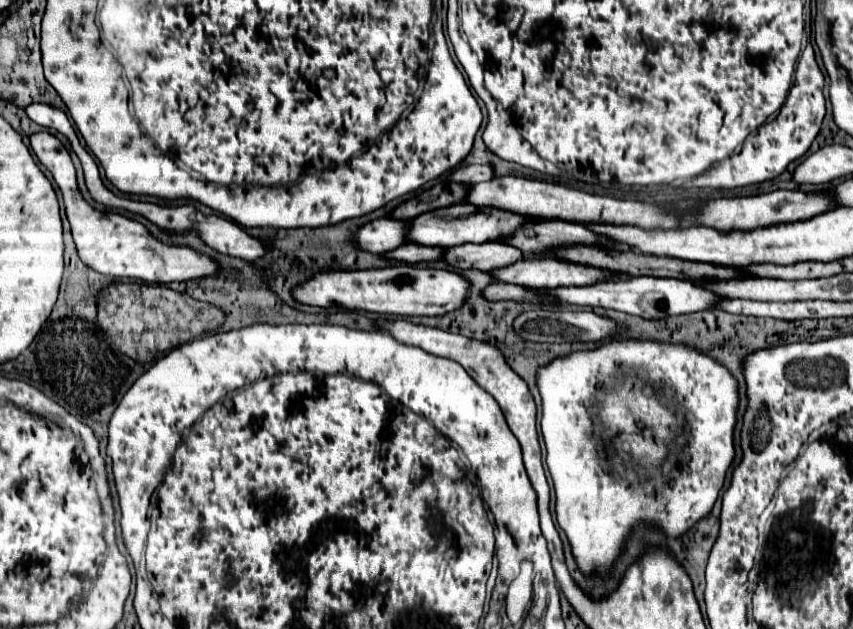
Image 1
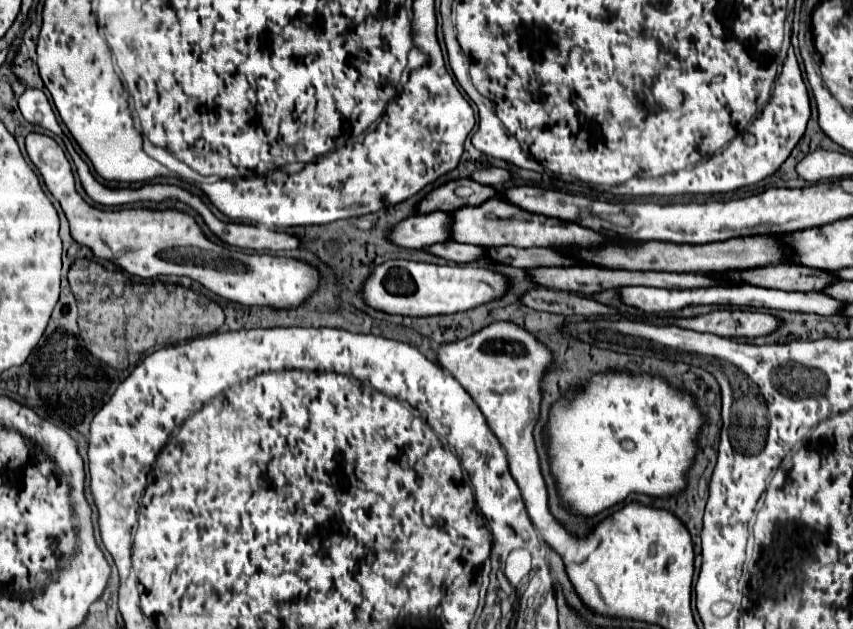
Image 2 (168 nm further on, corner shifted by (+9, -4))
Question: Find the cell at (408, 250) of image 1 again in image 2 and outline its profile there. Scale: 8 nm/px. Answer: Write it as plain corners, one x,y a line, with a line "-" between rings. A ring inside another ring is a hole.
452,240
448,242
440,242
440,244
434,244
434,246
426,246
424,248
428,254
434,254
434,256
440,256
440,258
446,258
446,260
452,260
452,262
458,262
458,264
464,264
464,262
474,262
474,260
480,260
486,256
486,250
484,248
476,248
476,246
462,246
462,244
454,244

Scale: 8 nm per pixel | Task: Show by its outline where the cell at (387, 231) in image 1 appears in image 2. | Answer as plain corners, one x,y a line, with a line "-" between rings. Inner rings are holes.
448,212
416,214
396,224
388,234
388,242
400,248
408,248
408,250
424,248
436,242
446,242
448,226
450,226

